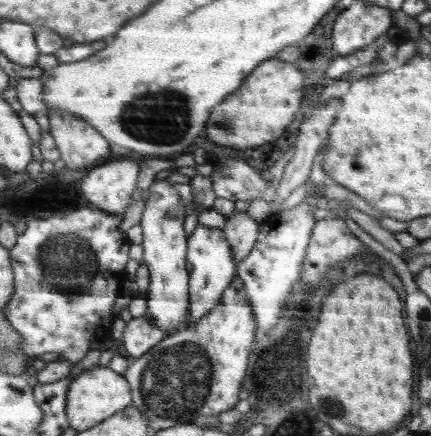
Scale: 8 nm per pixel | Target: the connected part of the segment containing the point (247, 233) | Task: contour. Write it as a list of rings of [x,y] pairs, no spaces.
[[[235,212],[225,220],[223,232],[232,248],[232,258],[238,269],[238,262],[250,253],[256,242],[261,222],[254,220],[247,212]]]

